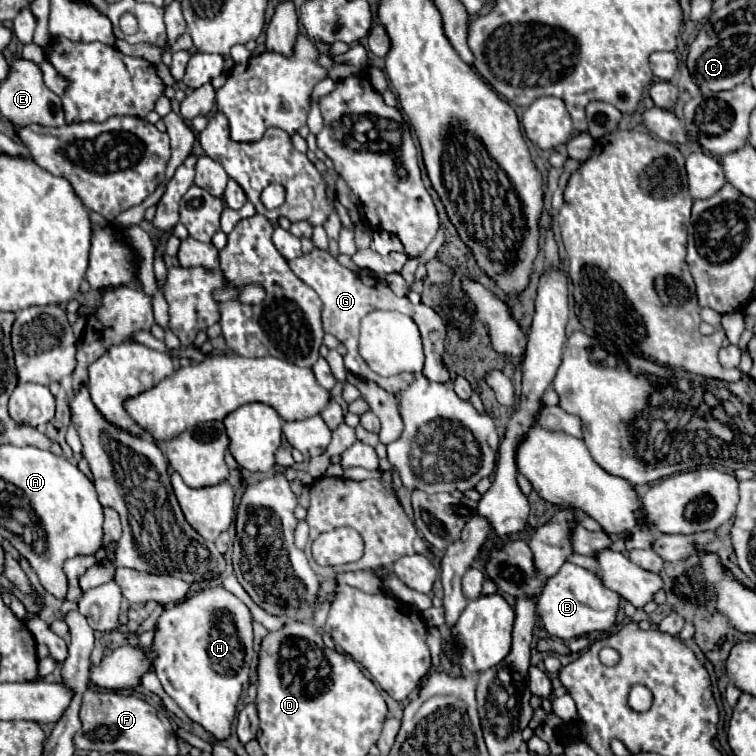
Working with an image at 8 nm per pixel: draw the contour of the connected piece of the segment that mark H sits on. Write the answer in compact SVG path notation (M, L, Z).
M209 587L189 595L161 613L153 649L157 651L155 673L165 693L191 721L199 723L215 739L229 739L237 703L255 655L247 605L223 587Z

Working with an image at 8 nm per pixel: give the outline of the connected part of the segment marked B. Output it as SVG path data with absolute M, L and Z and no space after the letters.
M567 561L553 577L547 579L543 595L537 601L537 615L541 615L541 623L551 637L573 639L591 631L607 631L615 623L619 601L621 597L607 589L597 573Z

